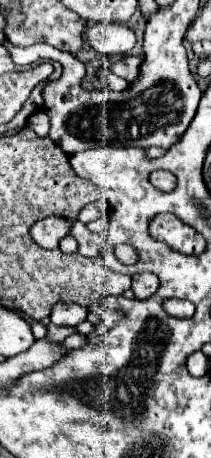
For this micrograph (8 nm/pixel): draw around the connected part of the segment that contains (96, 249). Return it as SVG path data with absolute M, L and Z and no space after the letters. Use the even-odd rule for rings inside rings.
M73 220L73 230L71 236L79 242L79 254L81 256L97 256L103 252L103 242L99 242L97 234L87 230L87 226L79 220Z

